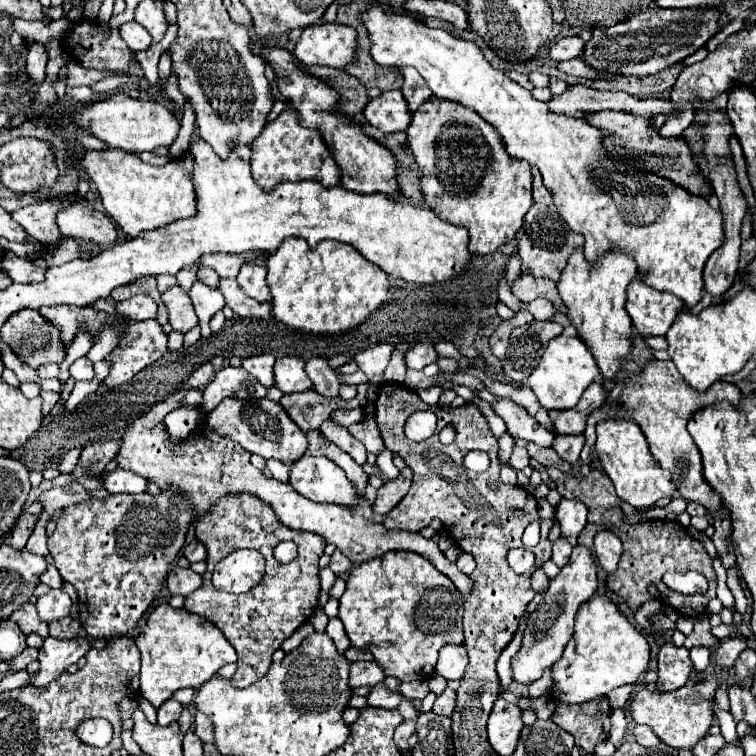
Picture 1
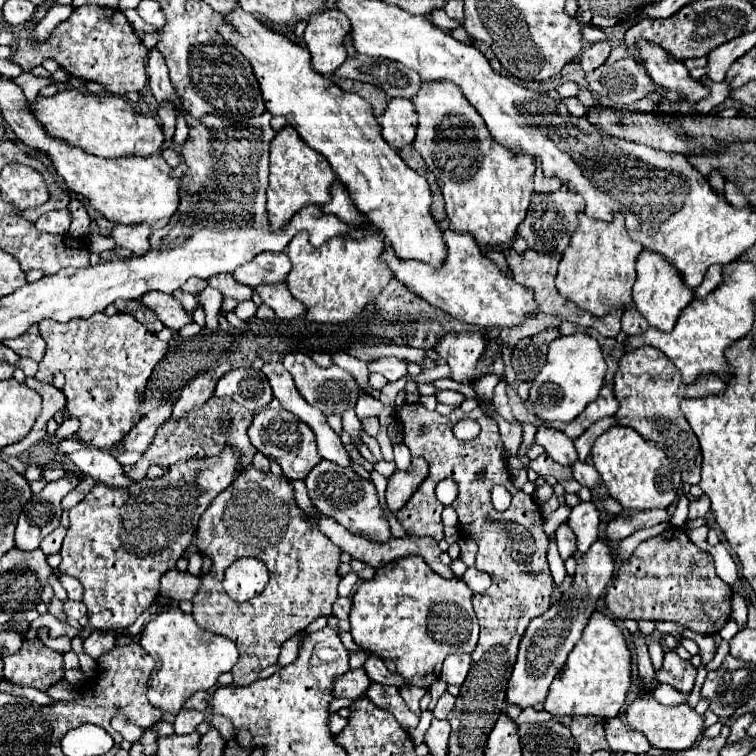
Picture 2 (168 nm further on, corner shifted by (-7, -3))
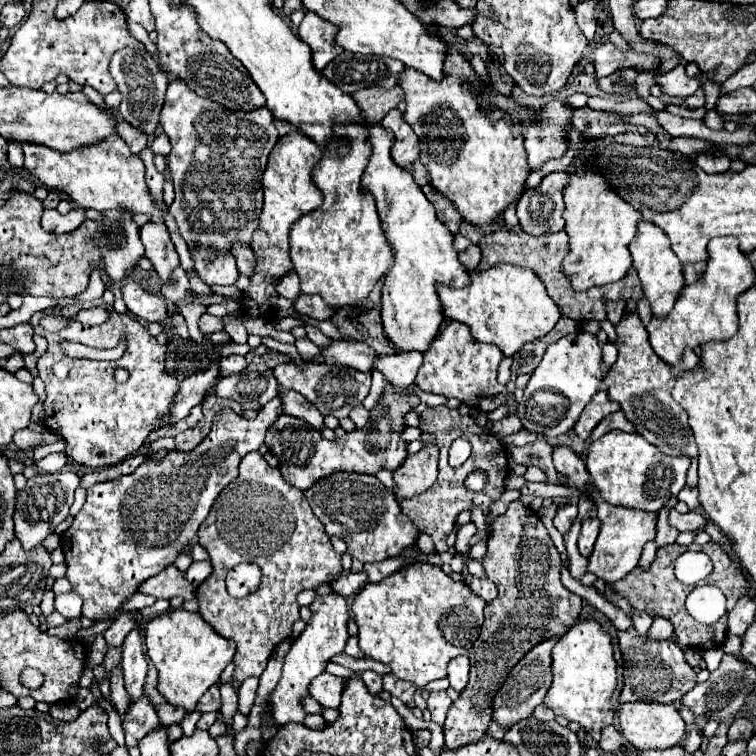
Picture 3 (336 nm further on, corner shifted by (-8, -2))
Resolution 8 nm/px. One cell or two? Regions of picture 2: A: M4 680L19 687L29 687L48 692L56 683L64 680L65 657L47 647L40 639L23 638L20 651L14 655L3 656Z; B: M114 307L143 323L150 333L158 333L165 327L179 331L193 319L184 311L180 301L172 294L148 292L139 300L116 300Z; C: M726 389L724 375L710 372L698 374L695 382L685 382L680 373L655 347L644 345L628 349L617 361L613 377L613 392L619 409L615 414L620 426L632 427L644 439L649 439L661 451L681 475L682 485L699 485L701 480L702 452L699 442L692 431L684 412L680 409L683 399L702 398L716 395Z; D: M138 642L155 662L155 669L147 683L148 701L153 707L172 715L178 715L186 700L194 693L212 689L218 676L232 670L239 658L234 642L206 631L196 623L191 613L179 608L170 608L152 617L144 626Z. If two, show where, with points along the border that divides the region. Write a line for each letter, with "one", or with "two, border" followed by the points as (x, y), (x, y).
A: one
B: two, border (139, 299), (152, 311), (165, 325)
C: one
D: one

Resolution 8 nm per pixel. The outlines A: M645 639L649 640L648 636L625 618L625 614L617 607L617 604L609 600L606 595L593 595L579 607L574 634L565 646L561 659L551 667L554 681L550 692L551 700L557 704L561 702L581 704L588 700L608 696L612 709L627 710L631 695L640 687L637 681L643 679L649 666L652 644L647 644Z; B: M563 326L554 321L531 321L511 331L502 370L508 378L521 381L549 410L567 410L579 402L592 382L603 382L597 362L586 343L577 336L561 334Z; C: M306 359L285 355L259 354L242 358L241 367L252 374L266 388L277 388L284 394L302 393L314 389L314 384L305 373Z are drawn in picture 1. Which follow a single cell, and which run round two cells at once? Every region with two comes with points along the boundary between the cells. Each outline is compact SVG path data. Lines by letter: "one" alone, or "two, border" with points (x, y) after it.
A: two, border (636, 683), (631, 682), (618, 685), (608, 695)
B: two, border (561, 334), (548, 342), (538, 363), (526, 378), (525, 383)
C: two, border (276, 357), (272, 365), (274, 386)

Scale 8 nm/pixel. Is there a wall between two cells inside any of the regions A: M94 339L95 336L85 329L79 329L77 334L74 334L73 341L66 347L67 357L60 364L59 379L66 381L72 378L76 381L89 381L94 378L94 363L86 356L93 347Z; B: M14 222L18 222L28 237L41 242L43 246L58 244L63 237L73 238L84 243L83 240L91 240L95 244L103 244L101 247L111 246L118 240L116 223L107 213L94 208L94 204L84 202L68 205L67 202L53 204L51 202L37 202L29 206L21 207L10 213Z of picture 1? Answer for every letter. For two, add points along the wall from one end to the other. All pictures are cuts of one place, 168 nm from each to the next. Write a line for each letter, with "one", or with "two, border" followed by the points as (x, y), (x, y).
A: two, border (85, 356), (81, 355), (68, 368), (70, 377)
B: two, border (67, 205), (62, 206), (55, 216), (57, 229), (62, 237)

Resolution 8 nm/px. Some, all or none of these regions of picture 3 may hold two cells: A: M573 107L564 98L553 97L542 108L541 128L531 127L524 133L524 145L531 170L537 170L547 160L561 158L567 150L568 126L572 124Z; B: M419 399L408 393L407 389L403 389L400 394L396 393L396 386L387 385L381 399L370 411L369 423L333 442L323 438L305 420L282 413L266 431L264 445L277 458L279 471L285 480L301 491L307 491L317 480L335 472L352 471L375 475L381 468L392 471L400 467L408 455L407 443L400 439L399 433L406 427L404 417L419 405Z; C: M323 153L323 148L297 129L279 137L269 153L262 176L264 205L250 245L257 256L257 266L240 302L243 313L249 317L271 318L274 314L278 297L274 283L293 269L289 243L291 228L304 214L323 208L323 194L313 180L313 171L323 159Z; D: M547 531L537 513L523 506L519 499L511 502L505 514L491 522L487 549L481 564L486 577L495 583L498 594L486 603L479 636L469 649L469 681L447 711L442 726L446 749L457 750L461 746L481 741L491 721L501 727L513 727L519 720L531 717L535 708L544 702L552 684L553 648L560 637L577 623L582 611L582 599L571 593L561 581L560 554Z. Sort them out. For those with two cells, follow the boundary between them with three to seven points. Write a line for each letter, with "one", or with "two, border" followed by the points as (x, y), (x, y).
A: one
B: one
C: one
D: two, border (559, 637), (553, 636), (539, 641), (510, 670), (492, 699), (492, 720)

